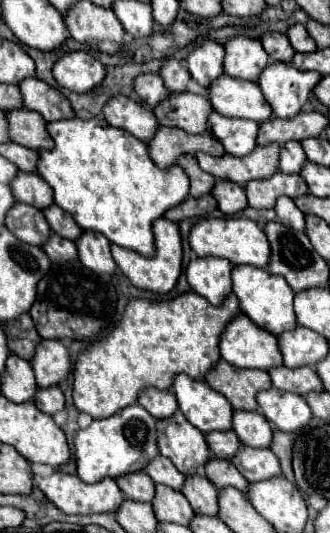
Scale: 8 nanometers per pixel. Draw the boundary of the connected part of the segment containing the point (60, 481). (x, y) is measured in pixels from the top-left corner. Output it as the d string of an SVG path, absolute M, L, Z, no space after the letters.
M54 471L48 477L34 475L36 487L64 513L90 515L116 511L124 501L124 493L114 479L102 479L102 483L86 485L76 475Z

